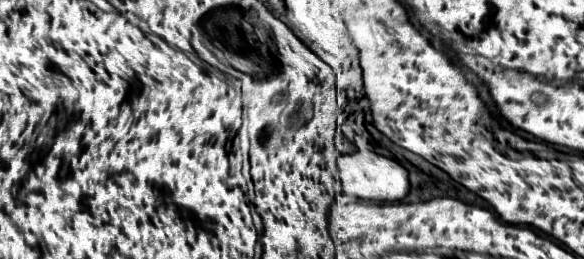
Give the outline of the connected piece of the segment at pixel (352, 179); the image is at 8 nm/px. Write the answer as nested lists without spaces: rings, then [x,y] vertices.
[[[355,152],[349,156],[339,156],[337,158],[337,186],[339,192],[345,196],[353,196],[353,198],[363,198],[363,200],[373,200],[373,202],[399,202],[407,196],[409,192],[409,178],[407,178],[407,170],[385,156],[379,156],[375,152]]]

